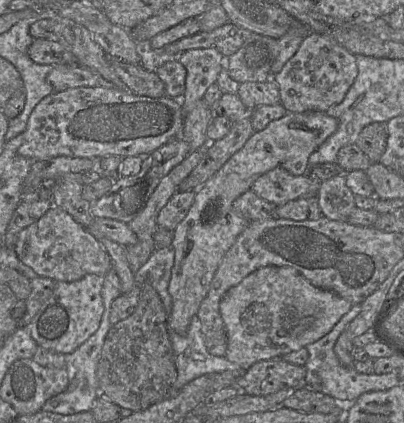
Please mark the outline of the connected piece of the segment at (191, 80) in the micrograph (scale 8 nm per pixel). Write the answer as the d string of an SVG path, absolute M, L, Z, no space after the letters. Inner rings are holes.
M205 48L184 51L177 59L187 72L185 91L181 98L184 118L184 111L203 100L208 87L217 83L223 67L228 70L228 58L214 48Z

